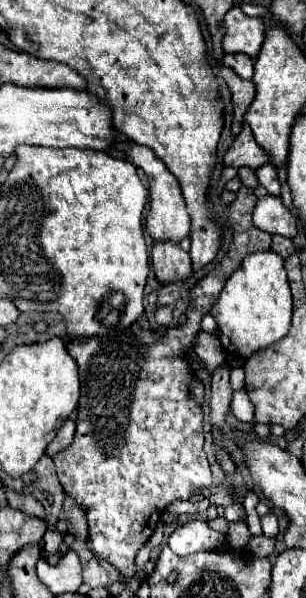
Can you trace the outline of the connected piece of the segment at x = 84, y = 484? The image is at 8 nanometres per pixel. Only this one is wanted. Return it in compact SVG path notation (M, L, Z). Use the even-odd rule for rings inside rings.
M241 186L225 220L229 222L229 230L233 234L231 246L223 260L193 288L189 288L185 324L165 332L151 332L143 330L139 324L133 324L125 332L113 332L107 338L83 338L67 344L69 354L79 364L81 398L77 406L75 438L69 448L53 456L53 462L63 490L71 494L87 514L91 526L91 548L101 560L115 566L123 578L133 578L137 550L151 538L163 508L173 500L197 498L201 496L201 490L211 484L209 460L203 452L203 384L189 370L185 356L191 352L195 334L201 330L203 314L213 308L231 272L247 254L269 250L271 234L255 228L251 222L251 210L255 208L255 202L257 196L253 190Z

